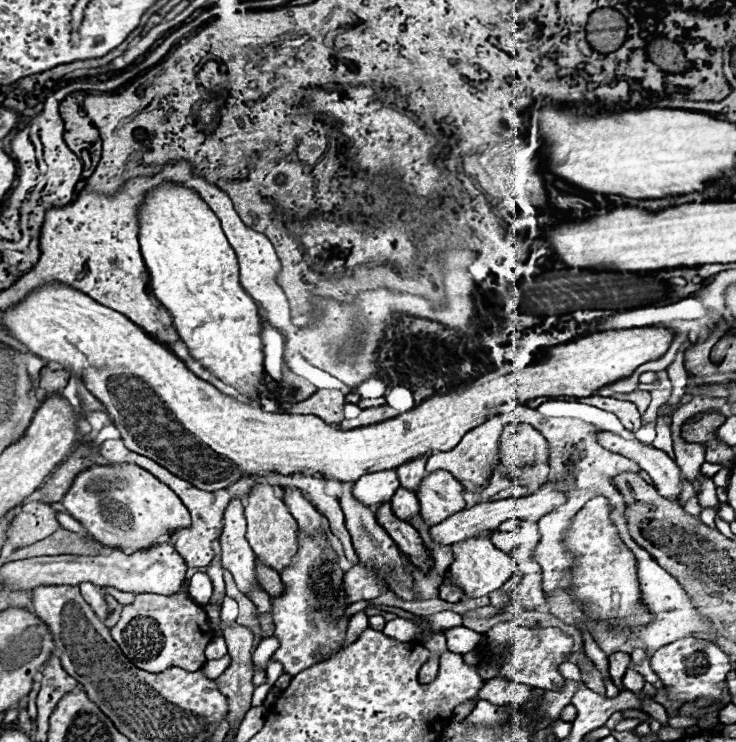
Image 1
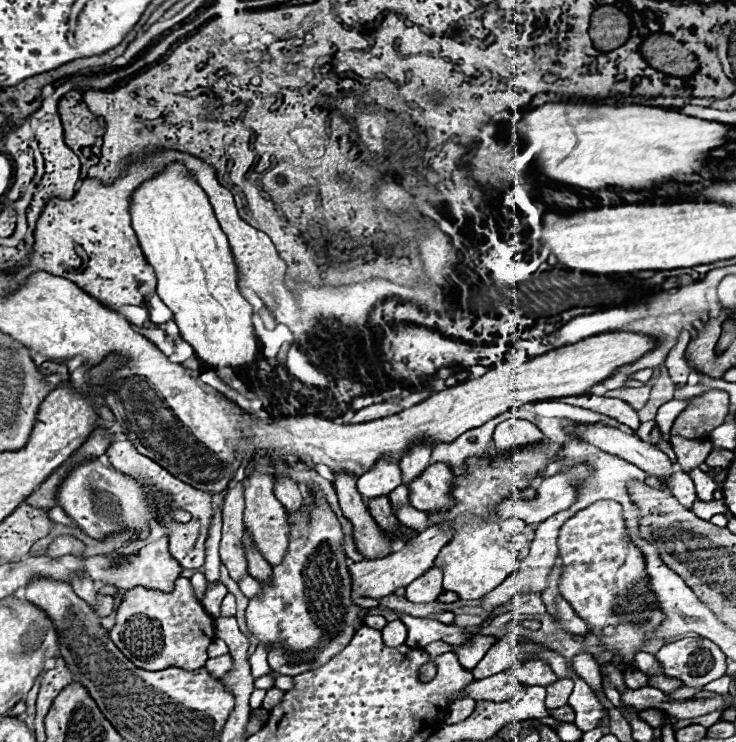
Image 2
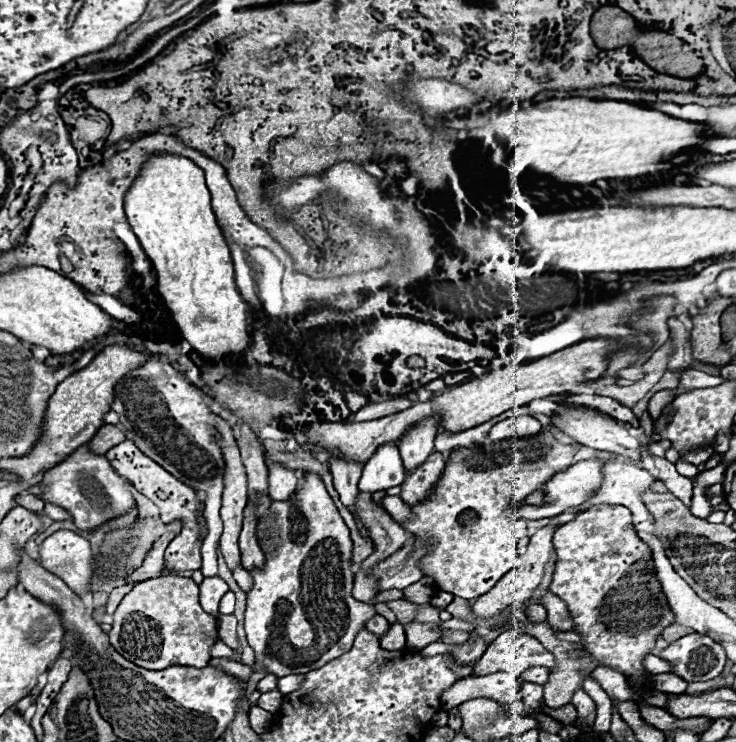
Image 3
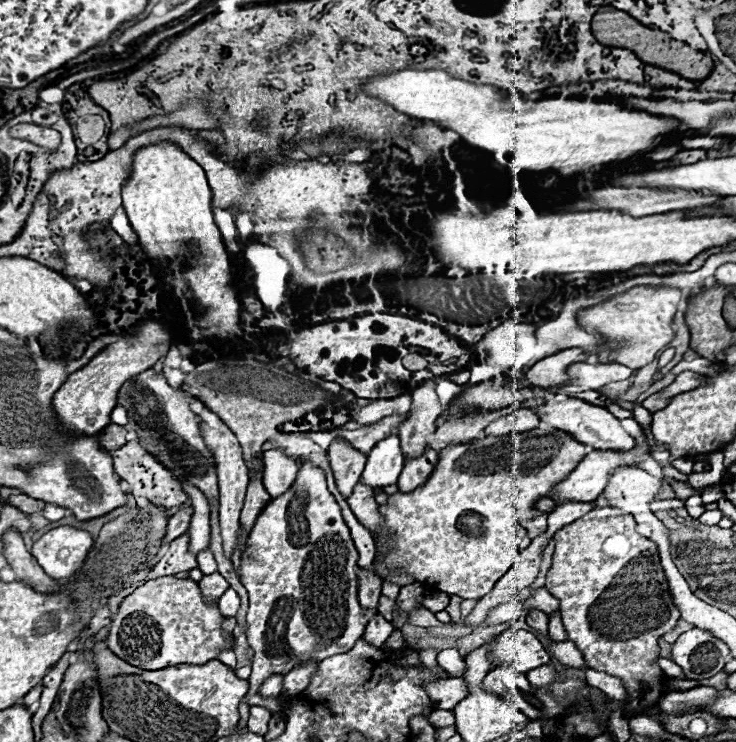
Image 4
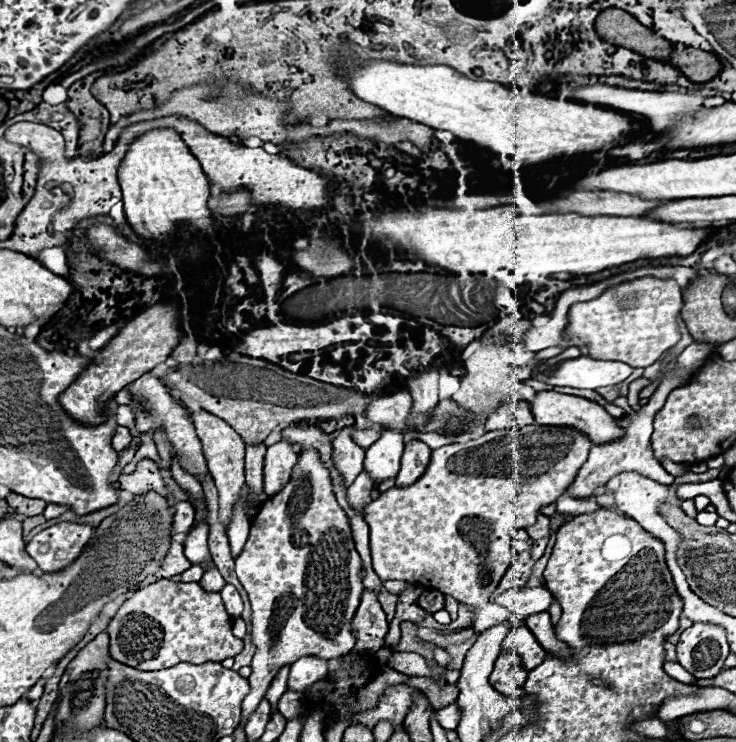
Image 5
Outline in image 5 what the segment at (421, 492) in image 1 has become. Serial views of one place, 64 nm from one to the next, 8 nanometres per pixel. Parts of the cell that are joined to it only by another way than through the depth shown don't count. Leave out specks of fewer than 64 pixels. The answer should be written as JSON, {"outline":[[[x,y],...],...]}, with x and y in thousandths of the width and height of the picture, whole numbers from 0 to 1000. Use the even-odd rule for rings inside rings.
{"outline":[[[571,593],[552,596],[549,612],[546,612],[546,628],[538,642],[538,655],[557,655],[560,650],[565,650],[582,628],[584,612],[587,606],[576,596]]]}

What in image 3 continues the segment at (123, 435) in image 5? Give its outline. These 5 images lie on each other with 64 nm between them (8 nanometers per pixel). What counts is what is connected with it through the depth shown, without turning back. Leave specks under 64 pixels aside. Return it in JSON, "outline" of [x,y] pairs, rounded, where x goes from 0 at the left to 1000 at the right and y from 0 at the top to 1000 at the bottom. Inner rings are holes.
{"outline":[[[141,571],[130,588],[120,596],[122,606],[130,612],[144,612],[152,601],[166,596],[166,580],[160,580],[155,571]]]}

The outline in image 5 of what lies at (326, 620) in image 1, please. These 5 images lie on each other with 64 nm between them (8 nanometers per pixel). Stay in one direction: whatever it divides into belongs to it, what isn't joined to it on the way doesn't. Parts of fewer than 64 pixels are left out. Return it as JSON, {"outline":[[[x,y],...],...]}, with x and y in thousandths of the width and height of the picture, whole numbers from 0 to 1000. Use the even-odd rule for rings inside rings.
{"outline":[[[416,604],[408,609],[391,652],[378,666],[356,677],[342,701],[337,730],[329,747],[321,752],[323,782],[334,792],[342,814],[342,868],[348,871],[348,881],[340,895],[342,908],[337,914],[342,930],[334,938],[334,946],[329,946],[326,978],[334,978],[337,968],[359,941],[364,922],[372,916],[383,898],[394,898],[410,884],[432,884],[448,889],[467,884],[481,873],[484,863],[476,852],[476,838],[489,814],[489,803],[495,801],[489,771],[492,755],[481,739],[473,695],[457,677],[448,633],[438,623],[429,604]]]}

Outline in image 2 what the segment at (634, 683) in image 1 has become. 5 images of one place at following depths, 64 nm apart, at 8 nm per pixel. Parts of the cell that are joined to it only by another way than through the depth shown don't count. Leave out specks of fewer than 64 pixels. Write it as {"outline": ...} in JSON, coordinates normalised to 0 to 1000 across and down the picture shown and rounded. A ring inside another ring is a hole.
{"outline":[[[855,902],[848,906],[848,919],[853,927],[867,929],[880,920],[880,914],[867,902]]]}

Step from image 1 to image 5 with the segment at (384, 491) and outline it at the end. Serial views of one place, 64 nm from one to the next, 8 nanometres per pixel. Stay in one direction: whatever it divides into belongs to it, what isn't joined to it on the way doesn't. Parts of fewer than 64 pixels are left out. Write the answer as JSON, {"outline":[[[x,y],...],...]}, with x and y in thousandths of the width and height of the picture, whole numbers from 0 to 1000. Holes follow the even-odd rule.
{"outline":[[[516,580],[516,590],[497,606],[495,633],[503,636],[511,652],[535,644],[543,633],[543,617],[549,609],[549,585],[543,580]]]}

